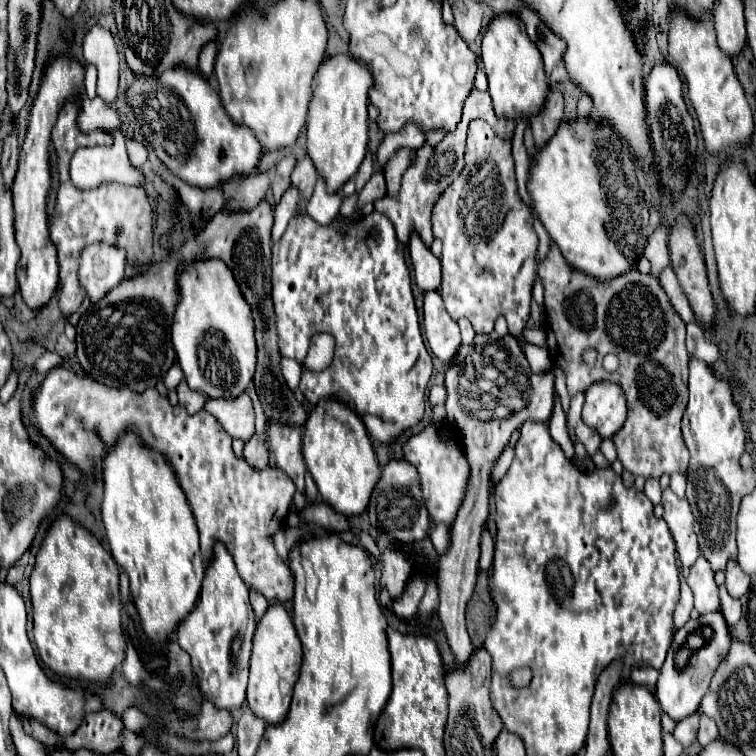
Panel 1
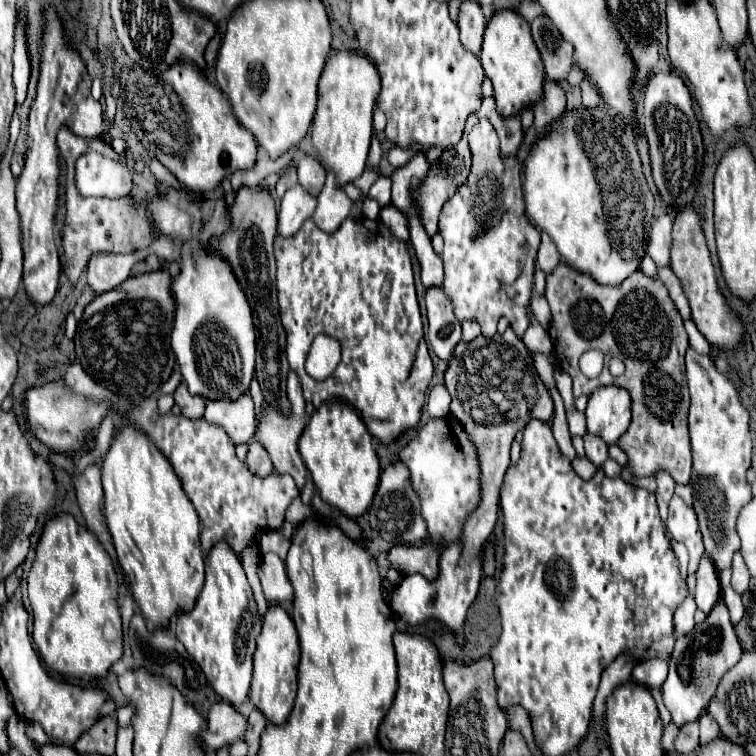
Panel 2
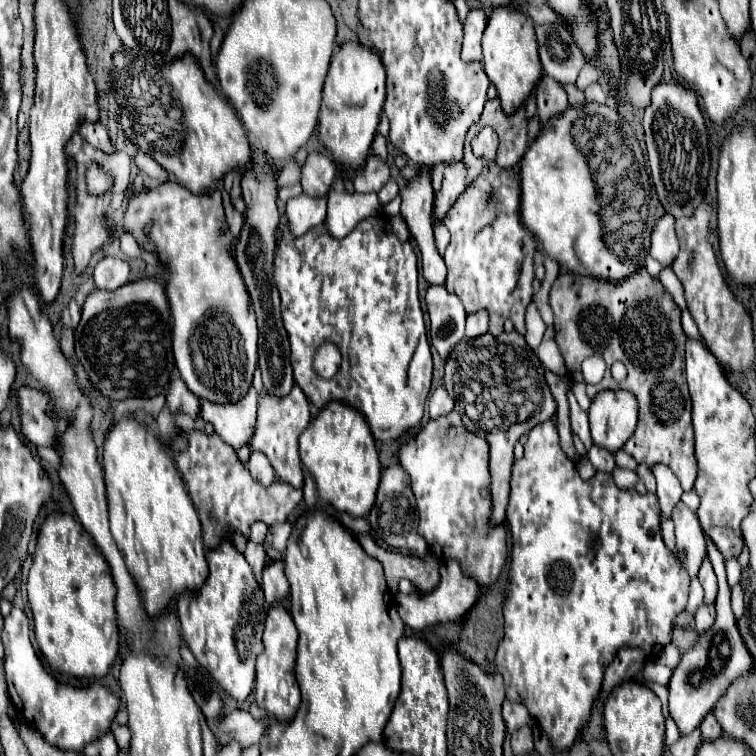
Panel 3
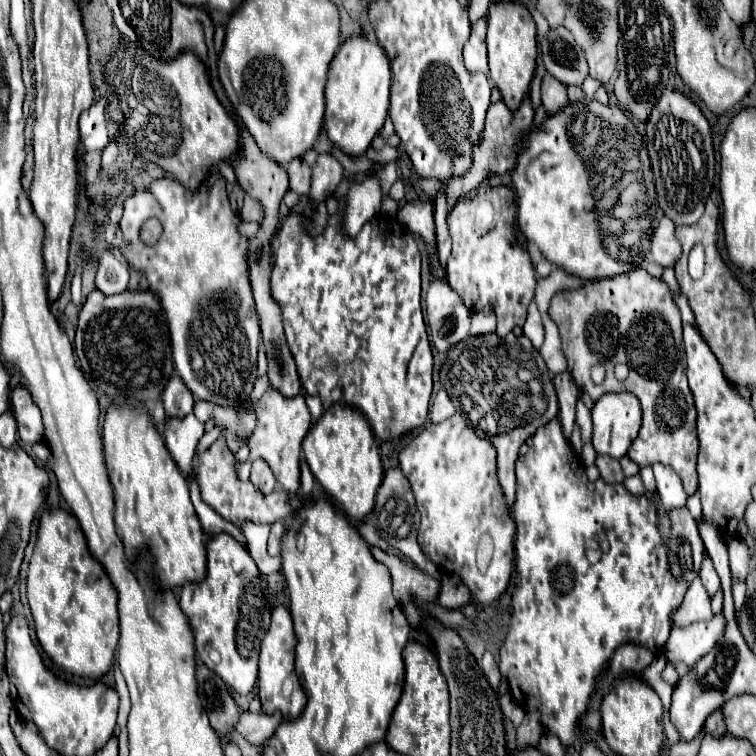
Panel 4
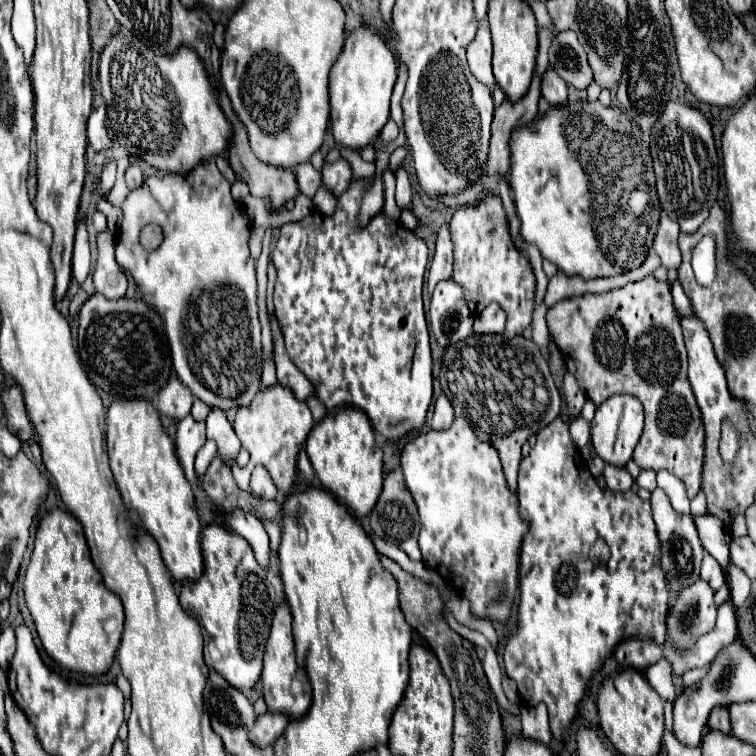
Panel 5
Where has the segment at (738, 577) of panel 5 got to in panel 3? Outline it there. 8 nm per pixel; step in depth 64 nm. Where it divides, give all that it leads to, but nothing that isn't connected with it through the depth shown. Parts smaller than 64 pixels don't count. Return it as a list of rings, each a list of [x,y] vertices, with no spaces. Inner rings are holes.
[[[740,586],[732,588],[732,610],[734,610],[736,618],[740,618],[744,612],[744,588],[740,588]]]

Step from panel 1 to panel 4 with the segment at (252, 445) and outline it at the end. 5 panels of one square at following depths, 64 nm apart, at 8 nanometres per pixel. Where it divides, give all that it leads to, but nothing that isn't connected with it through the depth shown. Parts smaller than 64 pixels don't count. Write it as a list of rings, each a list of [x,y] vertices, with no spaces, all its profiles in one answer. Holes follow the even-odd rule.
[[[256,460],[252,464],[252,476],[250,476],[252,484],[256,484],[256,488],[260,488],[260,492],[268,494],[274,492],[276,488],[276,478],[272,474],[272,470],[268,468],[268,464],[264,460]]]

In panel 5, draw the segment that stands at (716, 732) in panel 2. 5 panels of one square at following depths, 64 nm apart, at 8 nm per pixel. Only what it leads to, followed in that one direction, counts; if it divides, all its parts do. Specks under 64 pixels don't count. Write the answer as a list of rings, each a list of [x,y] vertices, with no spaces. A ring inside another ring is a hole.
[[[716,706],[712,710],[712,714],[710,714],[708,726],[712,730],[720,730],[724,734],[730,734],[732,732],[732,724],[730,724],[730,716],[728,716],[728,708],[726,706]]]

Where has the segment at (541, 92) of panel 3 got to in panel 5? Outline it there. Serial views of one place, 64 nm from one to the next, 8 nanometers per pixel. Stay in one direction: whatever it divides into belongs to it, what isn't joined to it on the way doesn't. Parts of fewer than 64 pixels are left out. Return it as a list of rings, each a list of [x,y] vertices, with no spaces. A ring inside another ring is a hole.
[[[548,66],[544,78],[542,78],[542,96],[548,100],[550,106],[558,106],[564,104],[568,98],[568,84],[564,80],[560,80],[558,72]]]

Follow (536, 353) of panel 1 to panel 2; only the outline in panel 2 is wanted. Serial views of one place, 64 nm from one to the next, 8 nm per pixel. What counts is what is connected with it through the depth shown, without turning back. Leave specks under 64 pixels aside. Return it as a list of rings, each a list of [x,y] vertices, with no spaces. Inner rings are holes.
[[[534,354],[534,364],[536,364],[536,370],[538,370],[542,382],[546,384],[548,392],[552,396],[558,396],[558,388],[556,388],[556,380],[554,380],[554,372],[552,372],[548,356],[546,354]]]

